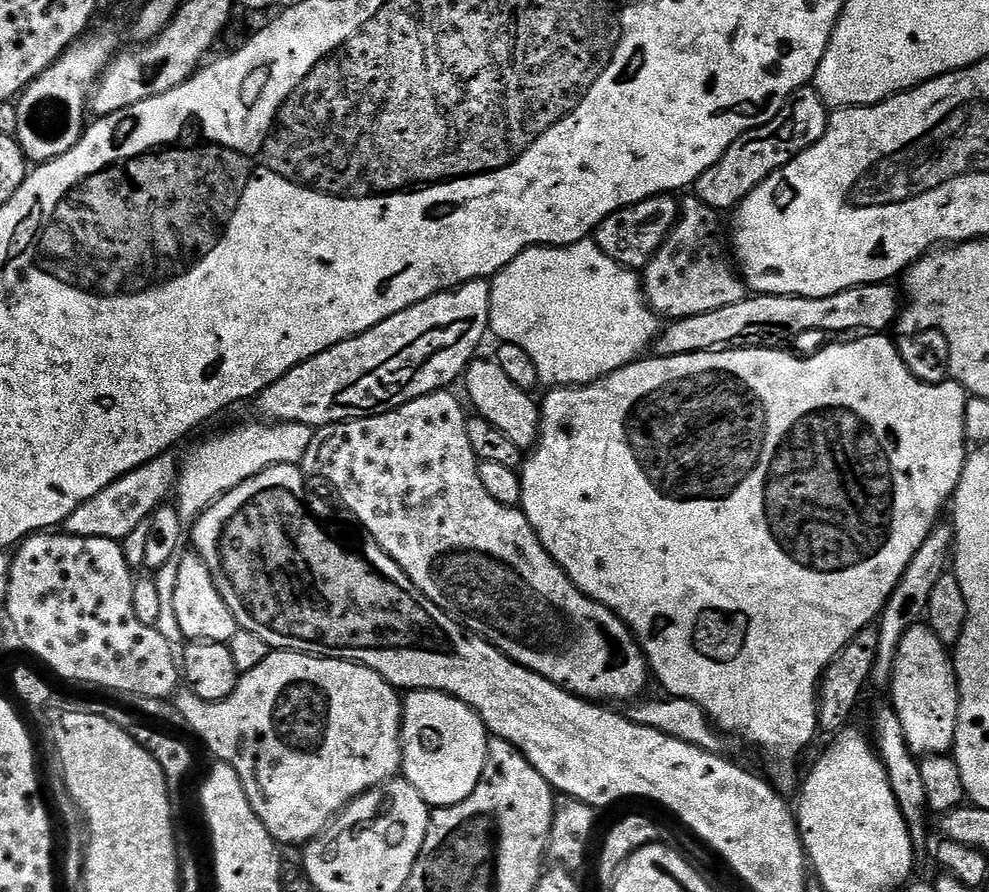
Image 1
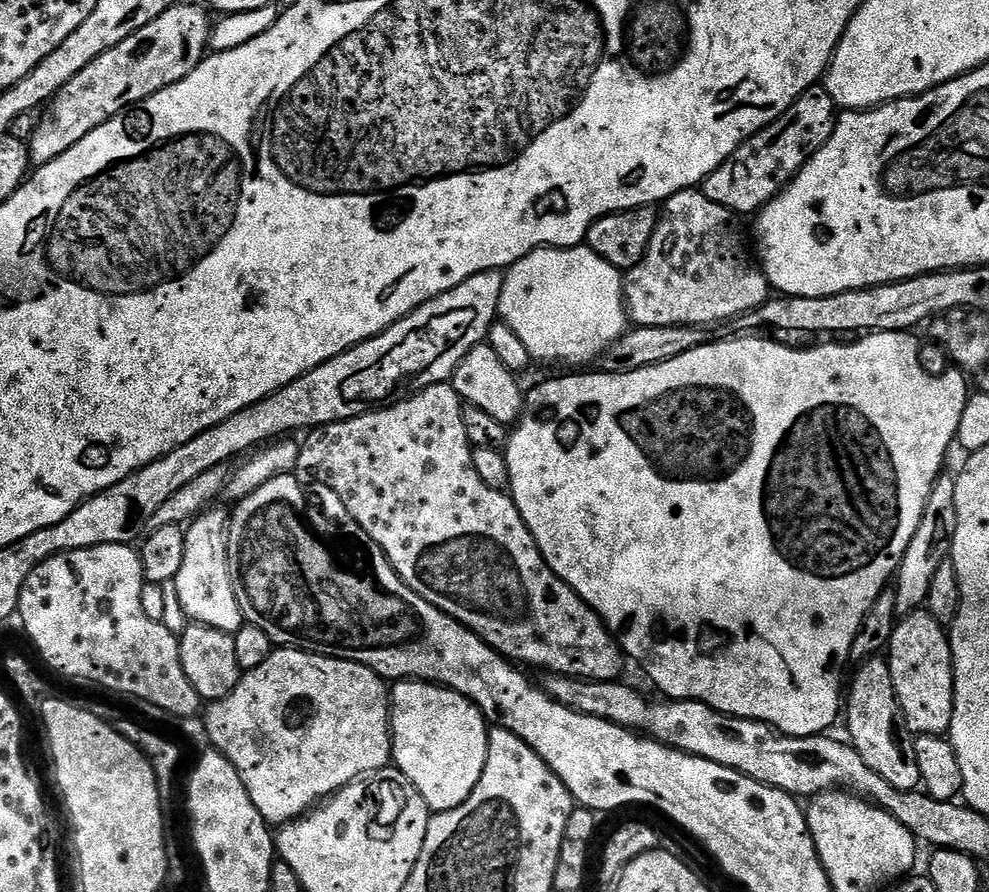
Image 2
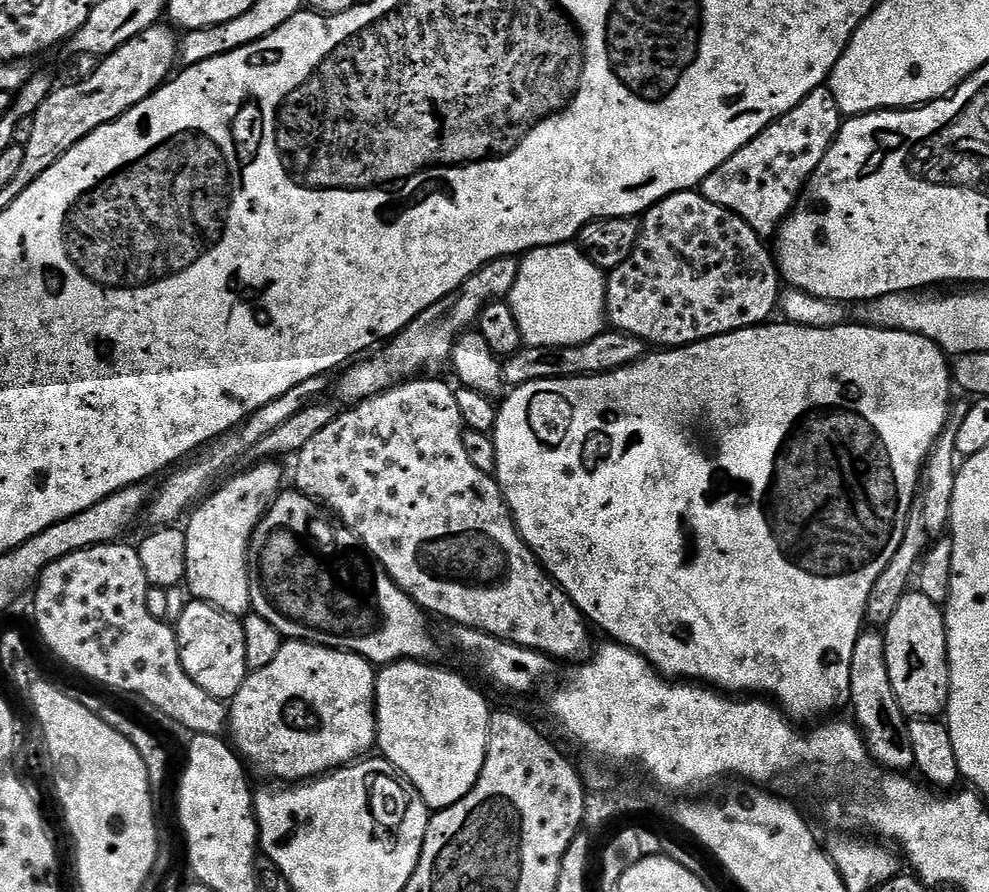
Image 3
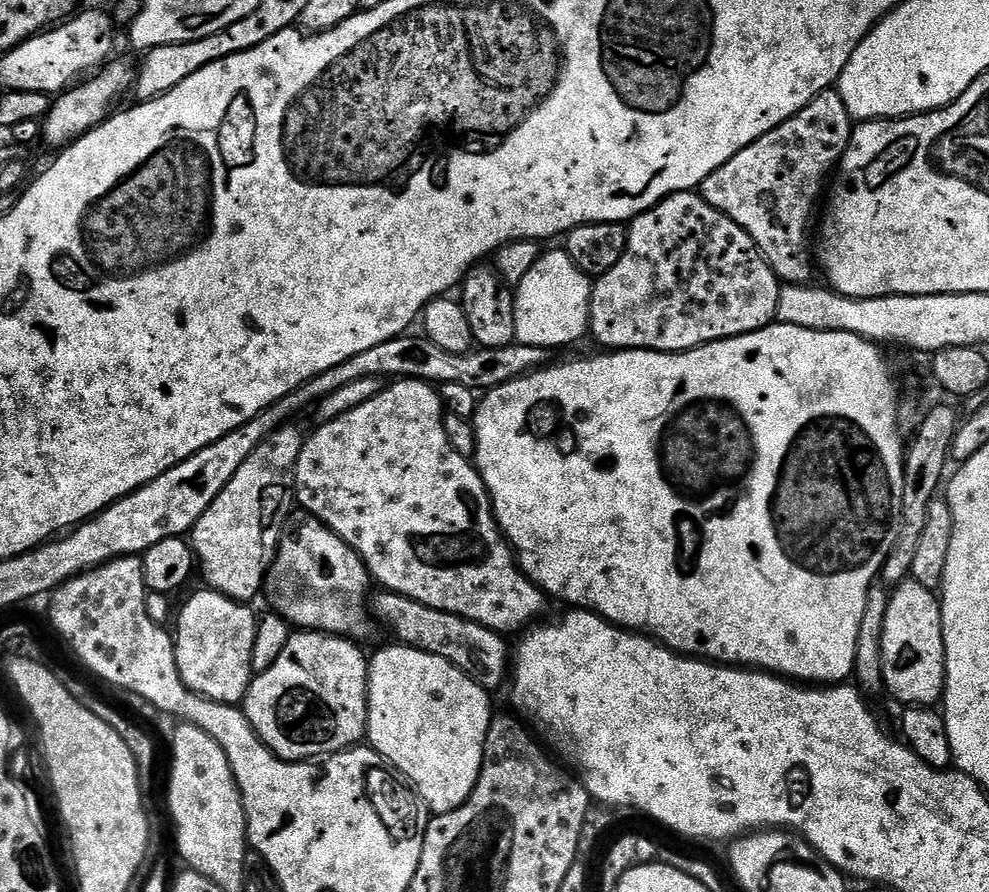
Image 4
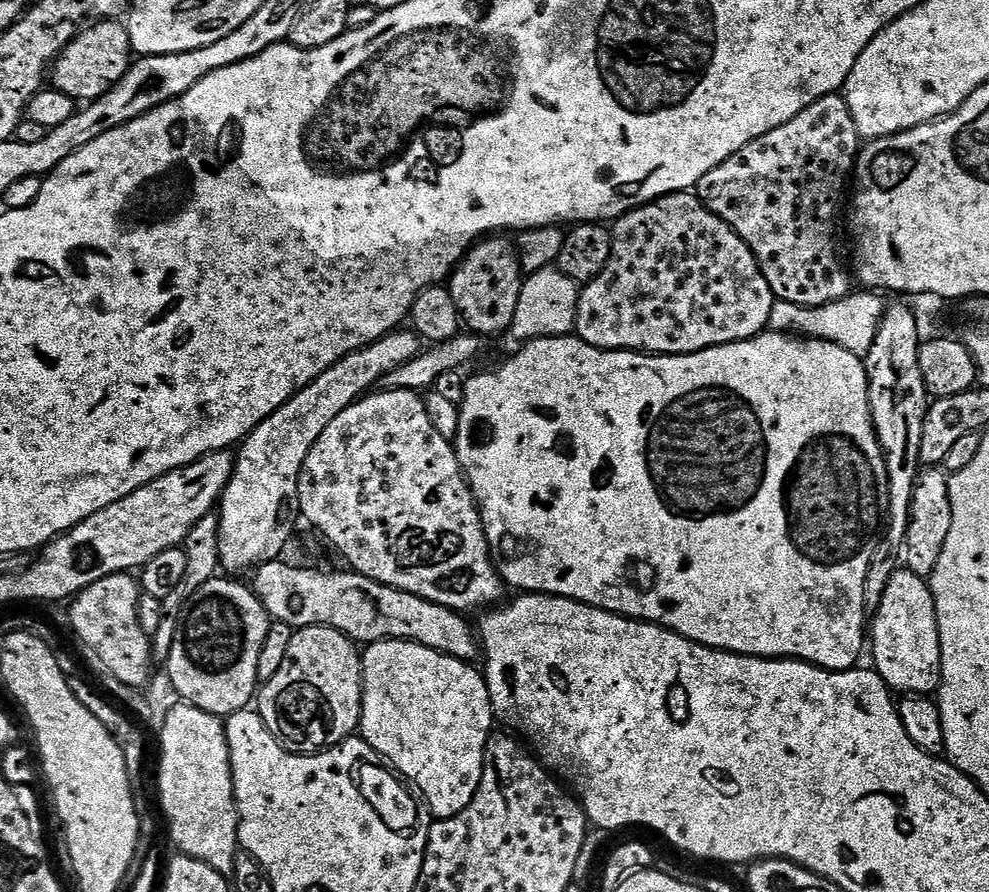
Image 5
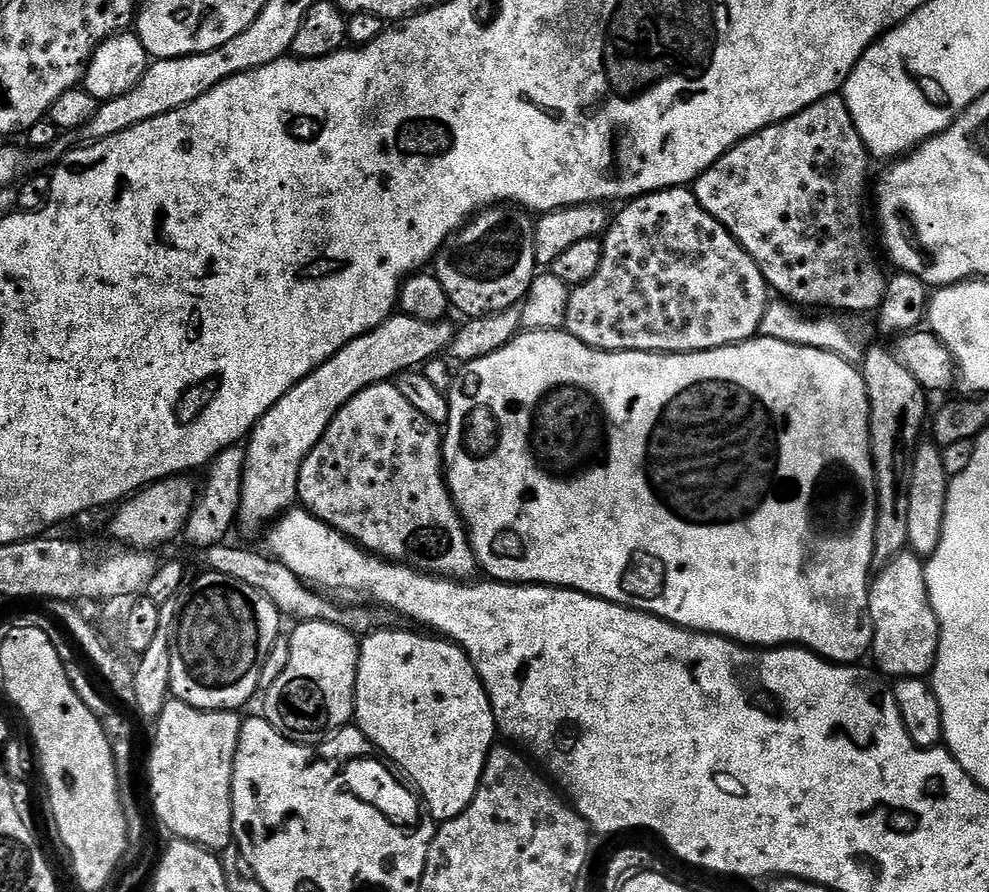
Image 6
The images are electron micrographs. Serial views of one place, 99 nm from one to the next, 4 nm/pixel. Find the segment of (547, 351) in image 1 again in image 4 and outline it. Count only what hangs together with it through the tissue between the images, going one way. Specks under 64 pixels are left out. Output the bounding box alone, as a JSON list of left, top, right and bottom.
[514,251,593,350]

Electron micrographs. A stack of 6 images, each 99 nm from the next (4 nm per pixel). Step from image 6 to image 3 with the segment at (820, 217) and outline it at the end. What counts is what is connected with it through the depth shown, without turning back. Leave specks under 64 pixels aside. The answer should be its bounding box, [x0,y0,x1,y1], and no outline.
[699,87,842,238]

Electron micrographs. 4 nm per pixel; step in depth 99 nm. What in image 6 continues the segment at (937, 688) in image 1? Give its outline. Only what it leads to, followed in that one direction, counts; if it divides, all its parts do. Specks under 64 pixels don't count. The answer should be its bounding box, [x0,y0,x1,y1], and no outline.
[868,550,940,678]

